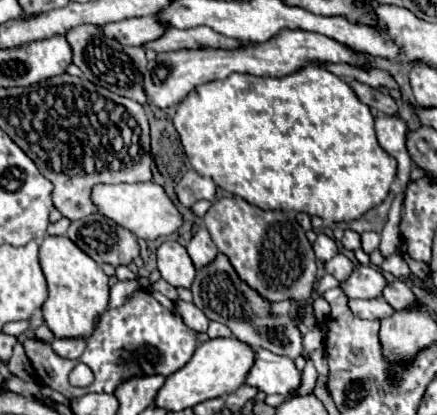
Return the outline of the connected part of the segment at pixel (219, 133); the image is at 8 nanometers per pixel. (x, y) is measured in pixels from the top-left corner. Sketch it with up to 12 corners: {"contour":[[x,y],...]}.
{"contour":[[321,66],[195,88],[191,166],[263,210],[351,222],[397,162]]}

